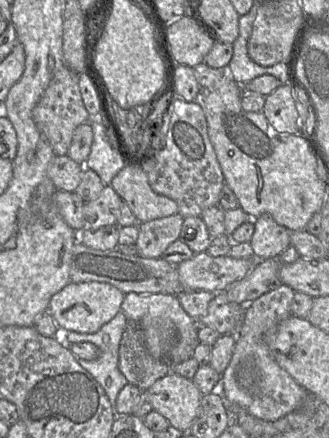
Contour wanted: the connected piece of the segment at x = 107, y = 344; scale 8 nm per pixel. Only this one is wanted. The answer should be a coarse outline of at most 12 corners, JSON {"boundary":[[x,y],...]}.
{"boundary":[[122,311],[97,332],[61,332],[66,344],[89,342],[92,361],[76,358],[104,389],[115,410],[128,383],[118,368],[128,320]]}

